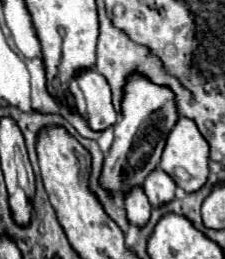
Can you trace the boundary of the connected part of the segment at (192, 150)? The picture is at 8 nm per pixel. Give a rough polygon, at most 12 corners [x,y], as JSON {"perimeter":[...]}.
{"perimeter":[[191,119],[171,129],[159,169],[185,193],[209,177],[209,145]]}

